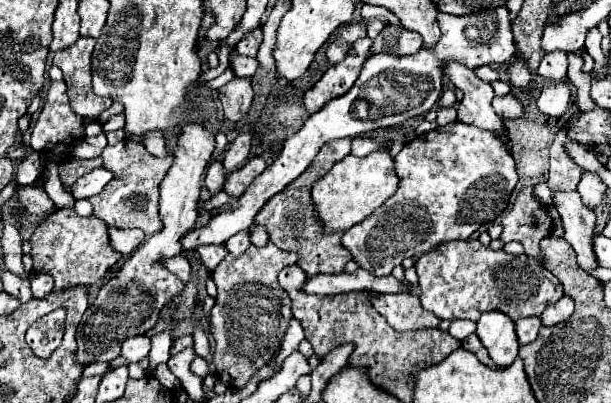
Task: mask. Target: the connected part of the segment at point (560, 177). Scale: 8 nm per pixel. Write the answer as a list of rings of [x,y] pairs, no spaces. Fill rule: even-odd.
[[[559,127],[555,133],[553,145],[551,145],[551,167],[549,167],[549,179],[547,185],[549,189],[565,189],[565,191],[577,191],[577,185],[581,181],[581,169],[565,151],[565,143],[571,143],[571,137],[567,135],[569,127]]]

